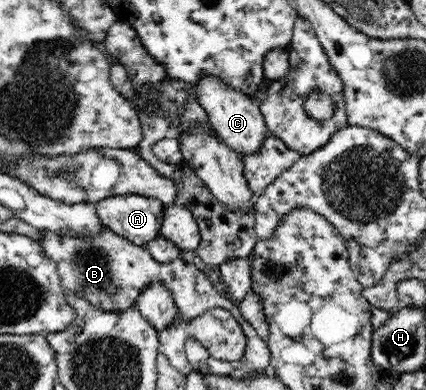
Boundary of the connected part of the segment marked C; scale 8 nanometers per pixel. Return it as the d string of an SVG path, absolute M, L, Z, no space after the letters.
M217 76L201 77L195 85L195 91L197 91L197 101L209 117L209 126L213 127L213 131L221 141L241 156L258 153L263 139L270 132L260 108L252 98L239 90L229 88Z

